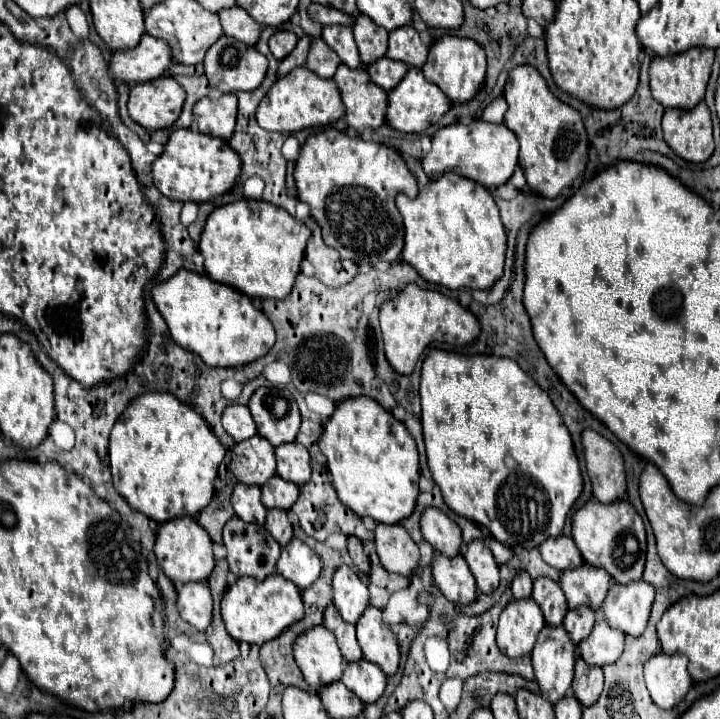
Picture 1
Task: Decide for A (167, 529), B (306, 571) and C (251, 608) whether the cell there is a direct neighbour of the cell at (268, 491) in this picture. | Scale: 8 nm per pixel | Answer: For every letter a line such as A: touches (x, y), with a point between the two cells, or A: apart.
A: apart
B: apart
C: apart

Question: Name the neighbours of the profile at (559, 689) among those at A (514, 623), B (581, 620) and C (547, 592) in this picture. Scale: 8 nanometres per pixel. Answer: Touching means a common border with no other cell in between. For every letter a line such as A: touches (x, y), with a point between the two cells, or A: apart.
A: touches (537, 638)
B: touches (567, 636)
C: touches (553, 625)

